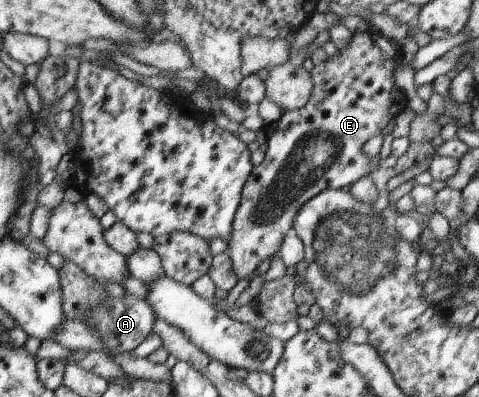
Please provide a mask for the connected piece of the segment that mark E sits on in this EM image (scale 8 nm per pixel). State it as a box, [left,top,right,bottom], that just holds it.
[226,28,407,280]

